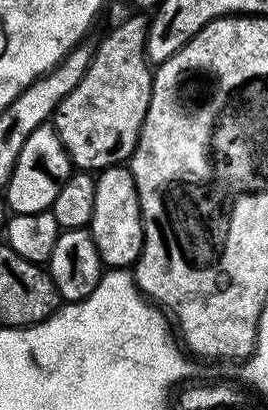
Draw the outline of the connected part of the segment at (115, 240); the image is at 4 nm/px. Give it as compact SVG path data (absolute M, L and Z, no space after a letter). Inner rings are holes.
M129 165L107 166L94 178L92 216L88 227L103 267L130 268L142 255L142 209Z

